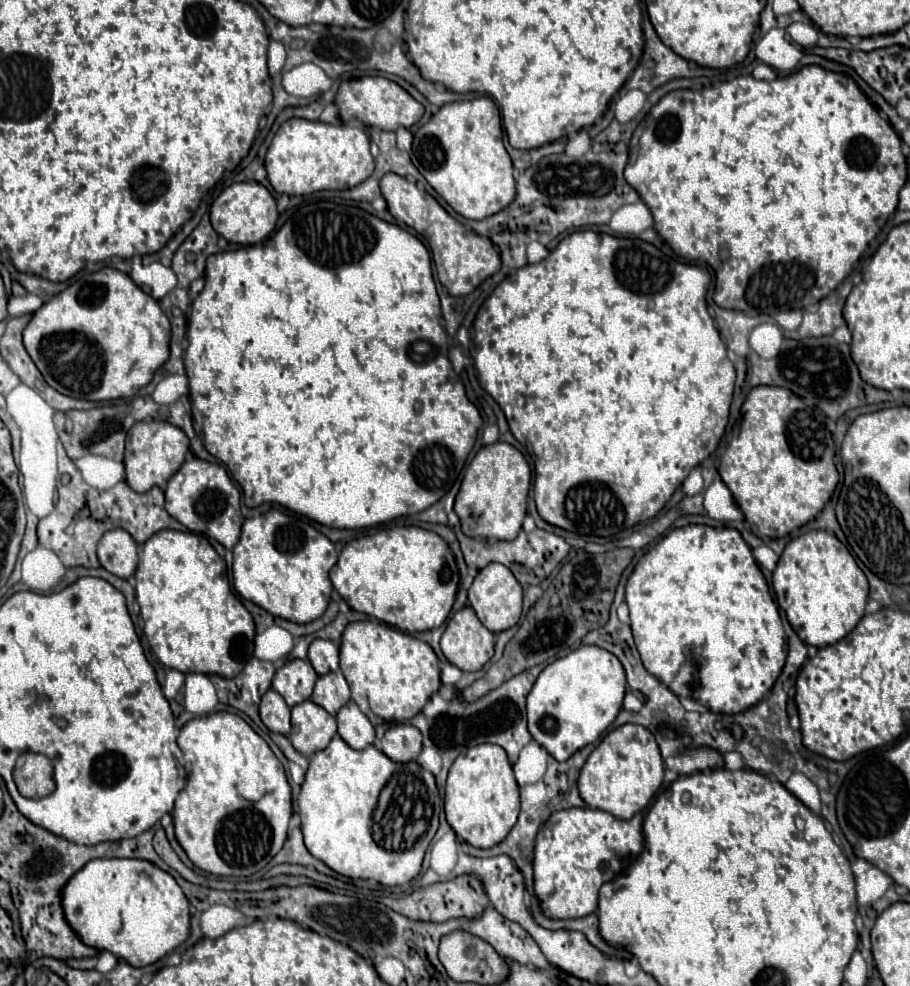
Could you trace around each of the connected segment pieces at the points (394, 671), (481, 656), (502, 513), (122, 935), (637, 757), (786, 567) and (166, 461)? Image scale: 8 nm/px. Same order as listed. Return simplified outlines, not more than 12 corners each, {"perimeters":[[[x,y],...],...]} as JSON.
{"perimeters":[[[377,620],[347,624],[341,672],[373,722],[441,686],[433,648]],[[471,606],[447,622],[441,652],[475,672],[491,660],[493,632]],[[507,442],[471,460],[455,512],[465,536],[517,538],[531,468]],[[137,858],[87,862],[71,928],[137,968],[191,932],[189,900]],[[609,732],[587,758],[579,794],[627,820],[663,782],[653,732]],[[825,530],[785,546],[773,590],[799,638],[843,640],[869,596]],[[167,422],[127,432],[125,470],[135,492],[165,488],[189,452]]]}

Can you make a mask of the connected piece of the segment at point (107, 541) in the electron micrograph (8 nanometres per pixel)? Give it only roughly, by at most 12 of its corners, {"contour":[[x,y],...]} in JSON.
{"contour":[[123,528],[109,530],[99,562],[119,578],[137,566],[137,544]]}

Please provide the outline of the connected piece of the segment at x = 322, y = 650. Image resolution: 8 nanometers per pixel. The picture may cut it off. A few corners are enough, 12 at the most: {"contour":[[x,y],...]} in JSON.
{"contour":[[331,640],[309,644],[317,674],[339,670],[339,648]]}

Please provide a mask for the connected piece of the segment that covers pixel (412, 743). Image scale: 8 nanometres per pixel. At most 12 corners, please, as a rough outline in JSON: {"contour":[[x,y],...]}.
{"contour":[[395,724],[381,744],[391,760],[411,762],[421,752],[421,732]]}

